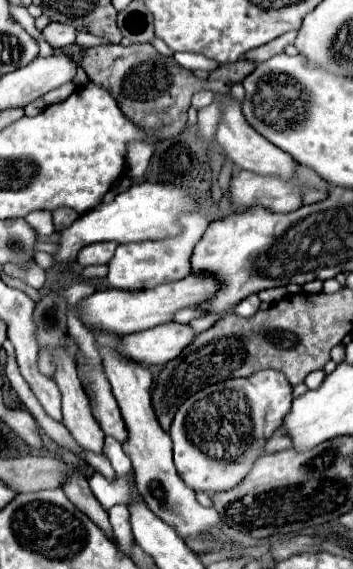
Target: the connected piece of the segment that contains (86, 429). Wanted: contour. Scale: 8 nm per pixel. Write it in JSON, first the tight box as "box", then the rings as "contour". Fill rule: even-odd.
{"box":[56,350,104,452],"contour":[[[56,350],[56,384],[62,392],[62,414],[64,426],[72,432],[76,442],[92,452],[102,452],[104,434],[94,416],[90,414],[90,402],[78,380],[74,358],[68,352]]]}

